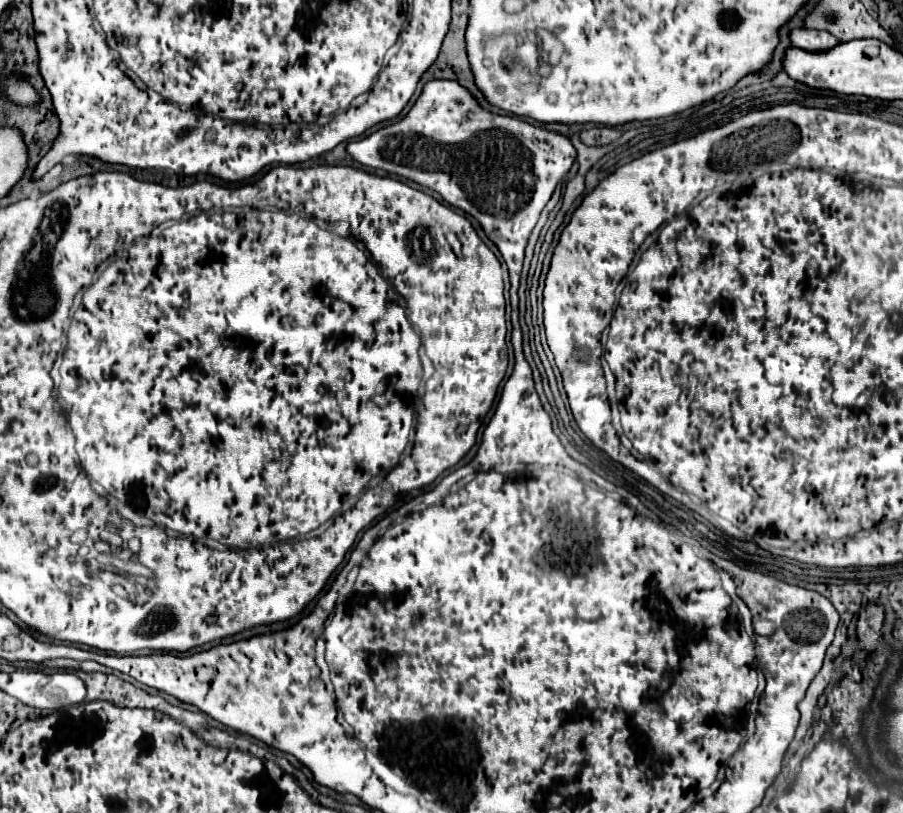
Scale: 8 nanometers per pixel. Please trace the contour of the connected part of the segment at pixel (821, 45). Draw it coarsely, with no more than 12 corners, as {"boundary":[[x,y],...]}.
{"boundary":[[815,29],[791,31],[799,49],[829,51],[841,43],[831,33]]}

